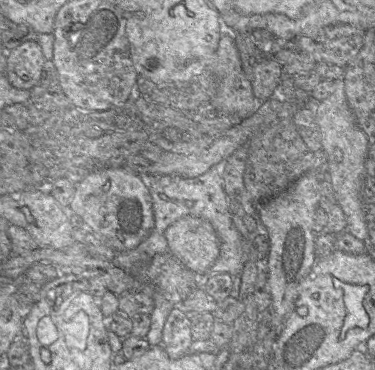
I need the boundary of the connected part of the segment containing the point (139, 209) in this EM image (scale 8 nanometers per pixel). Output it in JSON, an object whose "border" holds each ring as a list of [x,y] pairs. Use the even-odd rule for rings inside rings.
{"border":[[[123,166],[89,174],[75,185],[69,206],[82,218],[88,230],[104,238],[117,252],[138,247],[154,226],[148,188],[138,175]]]}

